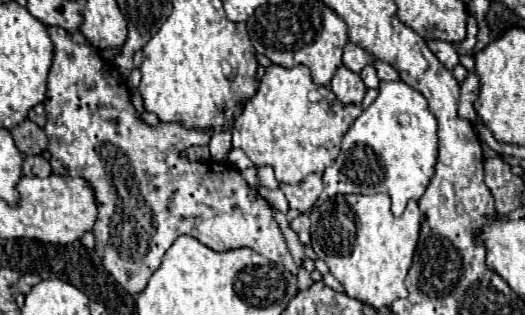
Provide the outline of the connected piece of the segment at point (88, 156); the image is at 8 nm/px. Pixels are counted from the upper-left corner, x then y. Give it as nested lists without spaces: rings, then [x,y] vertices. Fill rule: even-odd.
[[[47,26],[47,32],[53,40],[53,64],[49,70],[47,94],[43,102],[47,110],[45,134],[49,138],[49,162],[53,174],[81,176],[93,186],[99,206],[99,218],[93,228],[93,236],[97,240],[95,252],[99,254],[105,270],[129,294],[139,294],[147,286],[151,274],[159,268],[163,254],[179,234],[199,238],[199,242],[211,246],[213,250],[233,250],[247,246],[267,260],[283,264],[293,276],[297,276],[299,268],[289,254],[287,242],[271,210],[267,210],[263,202],[255,202],[255,198],[251,198],[251,190],[247,190],[247,182],[241,178],[239,170],[231,164],[209,162],[207,166],[203,162],[191,162],[181,156],[181,152],[189,146],[211,140],[213,130],[185,128],[181,122],[159,122],[157,126],[149,126],[139,118],[135,106],[131,104],[129,88],[119,70],[115,70],[113,62],[103,60],[89,44],[75,44],[67,30],[59,26]]]

